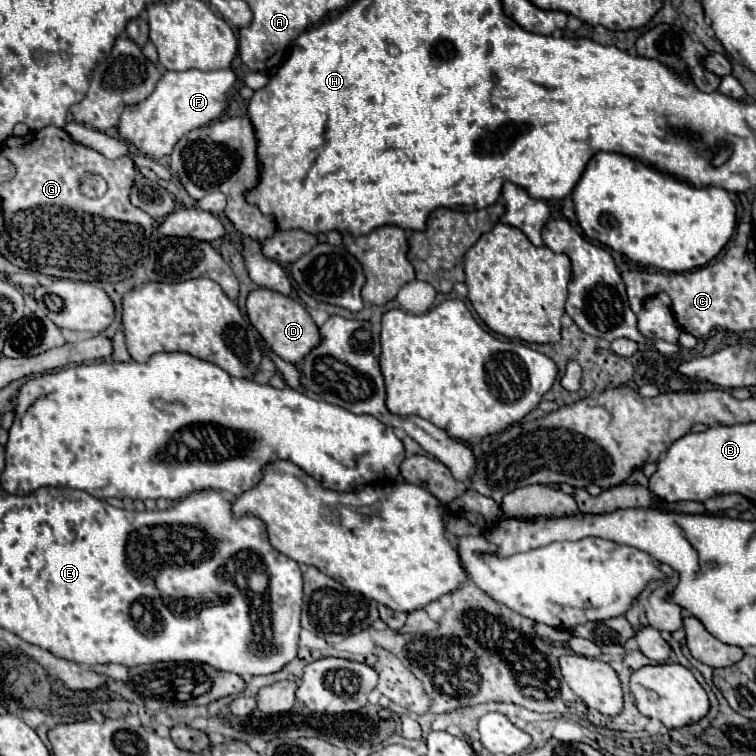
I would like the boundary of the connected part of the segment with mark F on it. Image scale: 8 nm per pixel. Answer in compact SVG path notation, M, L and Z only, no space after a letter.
M233 67L221 69L221 71L165 71L161 81L157 83L155 91L141 101L139 105L131 105L123 111L119 133L123 139L133 143L141 153L163 159L171 155L173 147L179 143L183 135L189 131L209 125L211 121L219 119L227 107L227 95L229 89L235 85L237 73Z

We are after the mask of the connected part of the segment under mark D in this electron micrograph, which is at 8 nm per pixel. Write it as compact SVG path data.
M255 289L247 297L247 315L253 327L259 331L259 335L265 339L267 347L275 351L283 361L299 363L311 349L315 349L321 343L319 327L311 319L309 311L293 301L291 297L285 297L271 289Z

